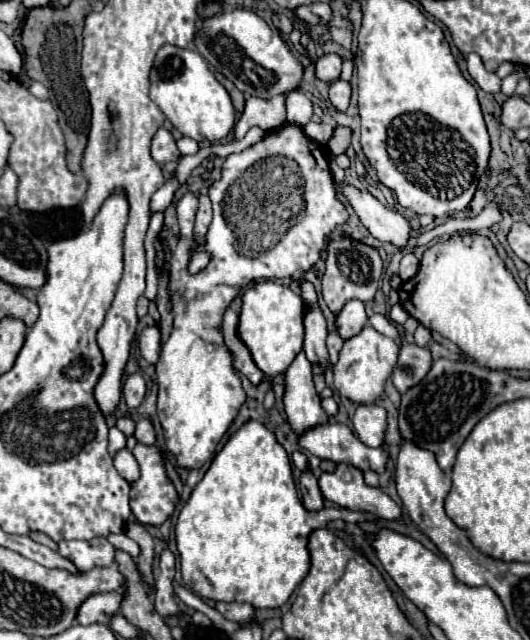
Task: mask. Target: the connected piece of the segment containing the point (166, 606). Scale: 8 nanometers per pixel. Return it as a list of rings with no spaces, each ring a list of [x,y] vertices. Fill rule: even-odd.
[[[169,549],[160,554],[160,571],[156,573],[156,591],[154,591],[154,607],[162,617],[178,617],[180,607],[174,599],[172,579],[175,575],[175,555]]]

